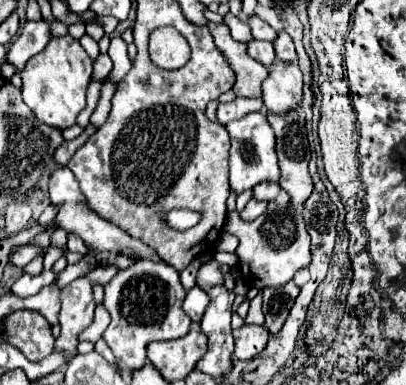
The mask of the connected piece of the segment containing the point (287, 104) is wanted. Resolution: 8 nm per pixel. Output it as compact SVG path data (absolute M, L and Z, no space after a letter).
M276 60L262 84L262 102L274 116L286 116L302 102L302 72L296 64Z

